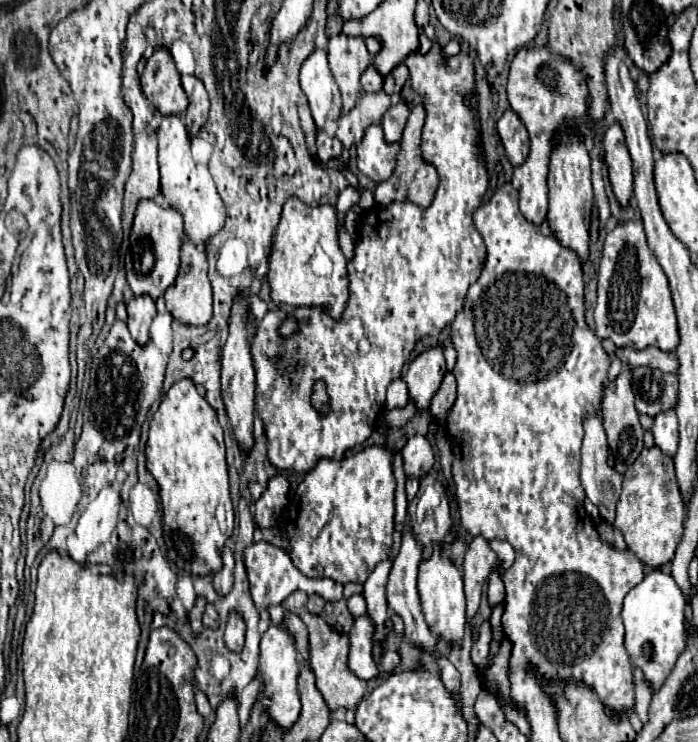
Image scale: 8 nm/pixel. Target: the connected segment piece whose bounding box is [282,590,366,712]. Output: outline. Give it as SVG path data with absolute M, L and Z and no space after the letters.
M296 590L292 592L282 606L294 614L298 614L304 624L308 626L308 636L310 636L310 666L312 672L316 676L316 688L322 692L324 702L328 706L328 710L338 710L338 708L346 708L346 710L354 710L358 706L358 702L366 696L366 682L360 680L356 674L348 672L346 668L346 658L348 658L348 636L336 632L332 626L328 626L320 616L310 614L306 610L306 594Z

